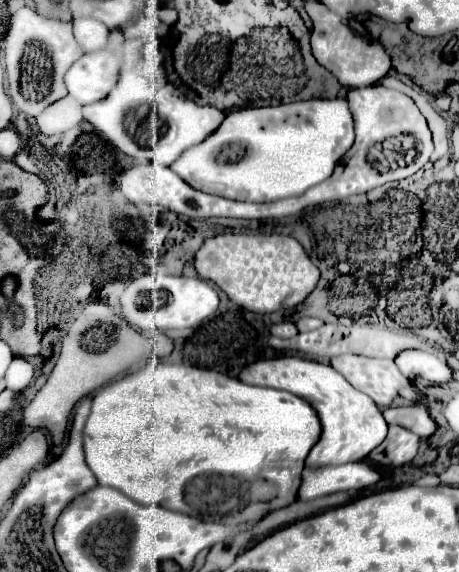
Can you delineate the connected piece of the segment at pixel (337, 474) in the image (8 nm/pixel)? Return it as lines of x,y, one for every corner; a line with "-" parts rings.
366,462
328,466
328,468
306,468
304,486
300,488
300,500
312,500
334,492
360,490
376,482
378,472

